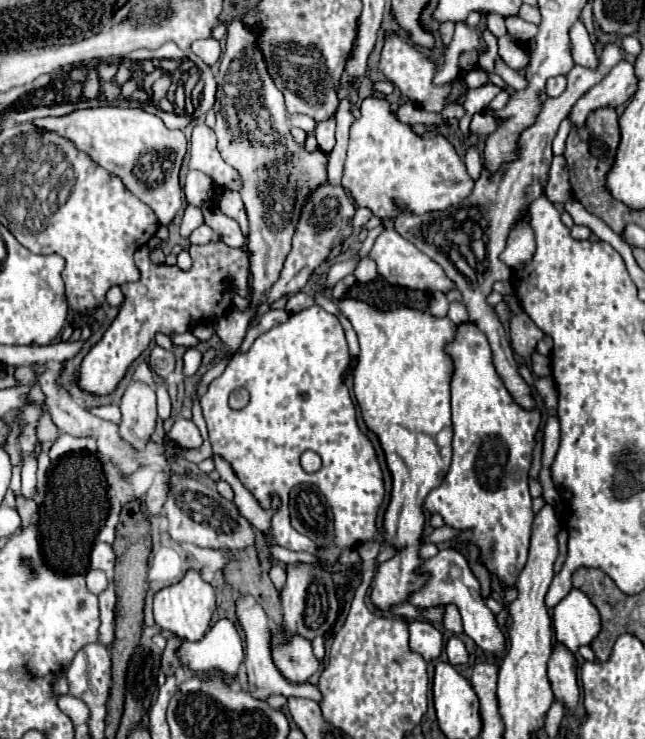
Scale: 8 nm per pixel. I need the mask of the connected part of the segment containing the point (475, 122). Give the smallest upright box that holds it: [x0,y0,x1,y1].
[470,111,500,135]

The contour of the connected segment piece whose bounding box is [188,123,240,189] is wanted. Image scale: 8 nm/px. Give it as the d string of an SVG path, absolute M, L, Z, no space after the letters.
M204 123L194 125L188 169L190 171L198 169L198 171L206 173L212 179L212 185L216 189L226 189L232 181L240 179L238 171L234 167L226 165L226 161L220 157L218 149L216 149L214 131Z

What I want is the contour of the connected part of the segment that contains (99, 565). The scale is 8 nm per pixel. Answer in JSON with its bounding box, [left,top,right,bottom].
[90,543,116,575]

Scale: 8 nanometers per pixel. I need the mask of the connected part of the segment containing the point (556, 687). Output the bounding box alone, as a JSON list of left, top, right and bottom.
[548,643,578,711]

